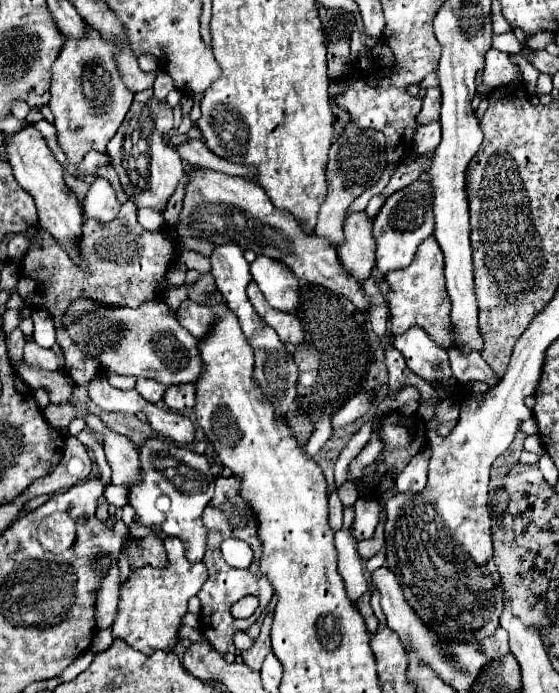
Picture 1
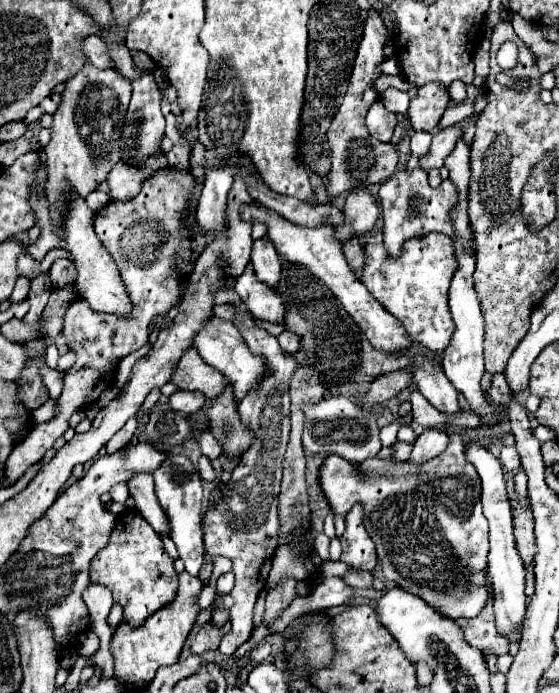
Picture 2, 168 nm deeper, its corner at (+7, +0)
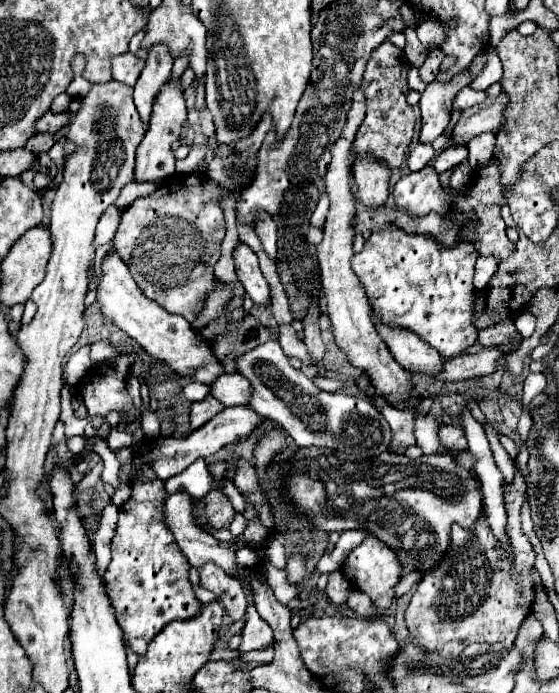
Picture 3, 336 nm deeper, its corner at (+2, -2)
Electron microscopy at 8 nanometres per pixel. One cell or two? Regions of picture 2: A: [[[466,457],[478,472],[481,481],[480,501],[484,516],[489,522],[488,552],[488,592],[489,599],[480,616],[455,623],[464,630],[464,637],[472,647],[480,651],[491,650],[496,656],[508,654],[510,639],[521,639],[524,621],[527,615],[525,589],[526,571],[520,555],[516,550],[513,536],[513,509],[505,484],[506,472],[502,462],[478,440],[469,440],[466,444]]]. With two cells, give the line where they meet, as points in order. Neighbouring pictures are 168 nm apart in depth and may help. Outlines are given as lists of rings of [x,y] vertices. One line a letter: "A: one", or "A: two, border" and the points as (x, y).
A: two, border (490, 583), (492, 588), (494, 626), (501, 636), (505, 636), (508, 639)

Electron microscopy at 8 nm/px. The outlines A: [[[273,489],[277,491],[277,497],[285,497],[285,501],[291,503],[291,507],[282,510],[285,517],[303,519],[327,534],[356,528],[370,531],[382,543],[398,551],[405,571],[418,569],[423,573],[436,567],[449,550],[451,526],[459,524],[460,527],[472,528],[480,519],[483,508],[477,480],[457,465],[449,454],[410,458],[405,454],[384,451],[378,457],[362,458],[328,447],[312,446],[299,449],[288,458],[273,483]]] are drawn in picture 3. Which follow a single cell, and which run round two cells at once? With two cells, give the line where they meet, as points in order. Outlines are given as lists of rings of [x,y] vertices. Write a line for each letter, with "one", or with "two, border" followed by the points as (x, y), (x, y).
A: one

